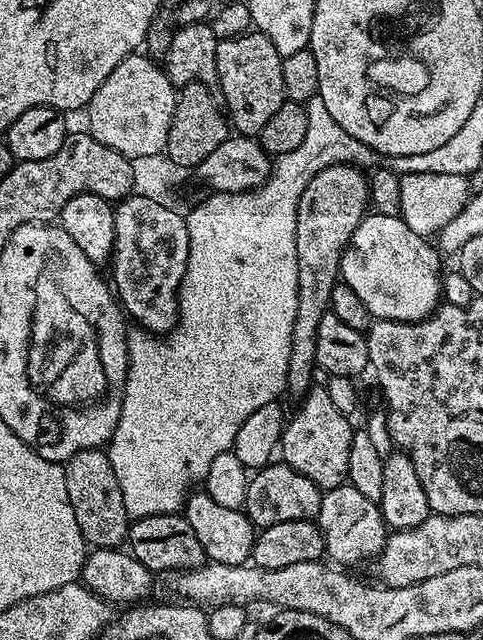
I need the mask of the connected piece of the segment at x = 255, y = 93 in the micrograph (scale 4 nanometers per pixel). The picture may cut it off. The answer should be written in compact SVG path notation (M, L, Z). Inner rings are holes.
M258 30L219 41L215 55L219 79L217 92L225 105L230 127L238 135L258 137L259 132L265 130L265 122L281 110L286 97L285 78L282 77L283 59L277 54L277 46L273 46L273 42L269 42L269 38Z

